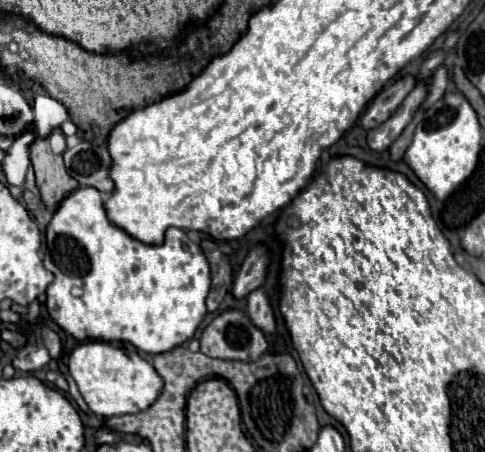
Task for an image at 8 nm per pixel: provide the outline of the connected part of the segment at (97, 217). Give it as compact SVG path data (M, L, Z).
M79 187L57 207L47 227L45 269L55 275L47 287L47 313L75 339L125 341L145 353L165 353L189 341L205 319L205 299L211 287L209 263L197 243L181 229L169 229L163 245L145 245L117 229L105 215L101 193L93 187Z

